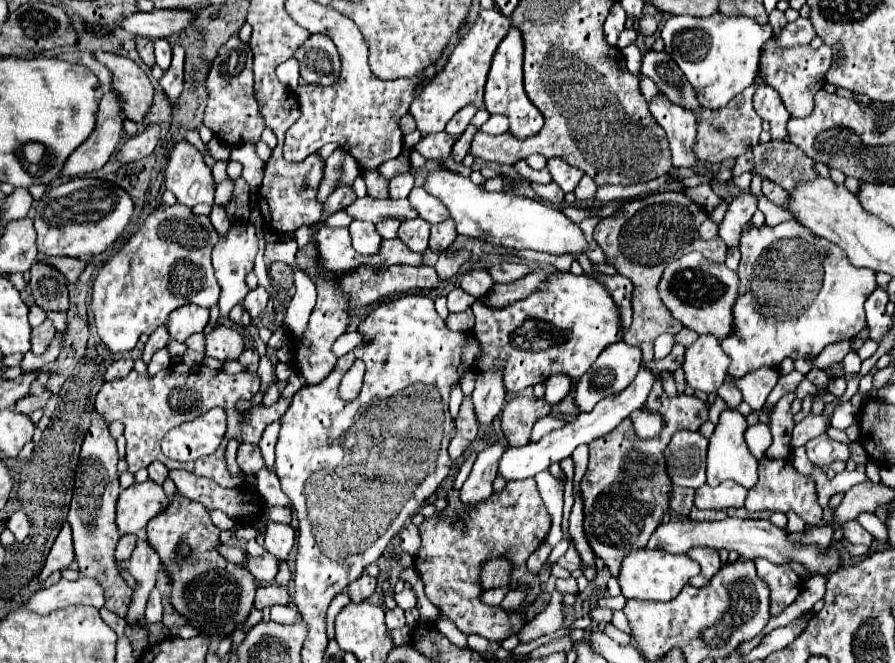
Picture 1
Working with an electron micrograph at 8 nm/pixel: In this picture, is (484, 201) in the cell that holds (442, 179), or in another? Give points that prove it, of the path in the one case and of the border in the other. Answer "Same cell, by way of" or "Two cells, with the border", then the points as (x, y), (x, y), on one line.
Same cell, by way of (458, 196)

